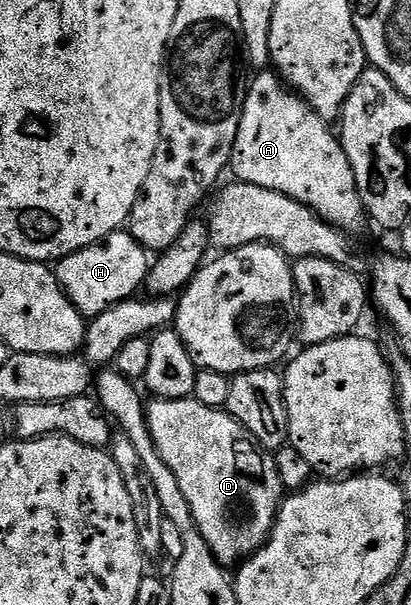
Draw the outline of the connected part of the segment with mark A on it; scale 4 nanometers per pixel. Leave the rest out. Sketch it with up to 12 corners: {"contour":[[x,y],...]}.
{"contour":[[277,70],[249,80],[229,170],[357,231],[341,138]]}

